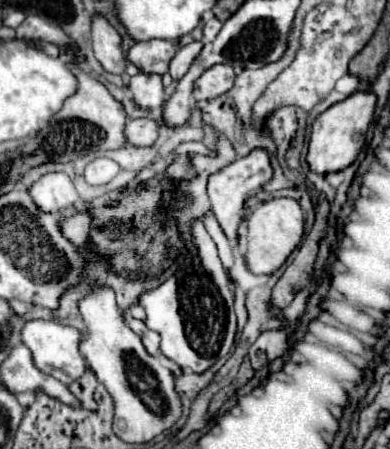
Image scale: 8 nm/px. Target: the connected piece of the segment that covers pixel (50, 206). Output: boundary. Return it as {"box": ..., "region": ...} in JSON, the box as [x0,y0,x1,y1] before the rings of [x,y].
{"box":[30,173,80,213],"region":[[[48,173],[30,189],[30,197],[44,213],[56,213],[80,203],[72,179],[66,173]]]}

